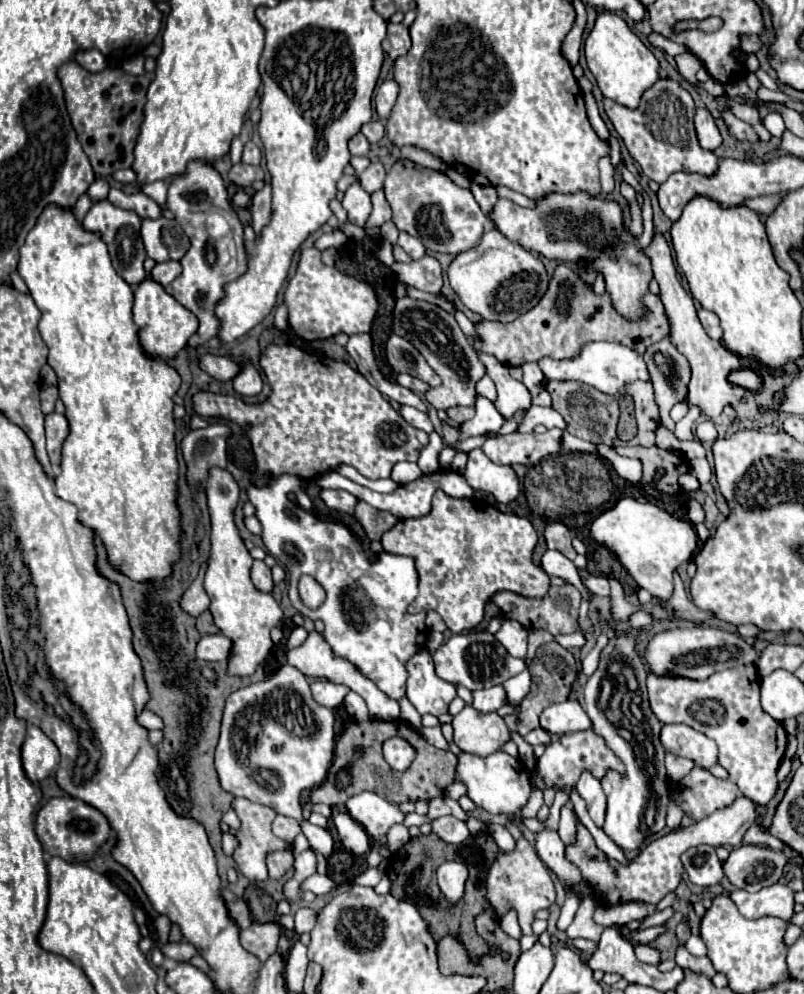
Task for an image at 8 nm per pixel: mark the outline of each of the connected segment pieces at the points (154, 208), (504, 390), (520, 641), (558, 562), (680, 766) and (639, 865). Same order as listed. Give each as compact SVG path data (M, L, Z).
M111 188L107 198L115 206L121 206L121 208L127 208L127 210L135 210L141 218L159 218L163 214L163 208L153 198L149 198L147 194L143 194L141 190L135 192L135 194L131 194L131 196L127 196L121 190Z
M479 352L479 358L483 360L485 368L487 368L487 374L491 376L491 380L495 382L497 386L497 402L495 402L495 408L501 412L501 416L505 420L511 420L519 410L527 410L531 408L531 394L529 390L513 380L509 376L509 368L503 366L499 360L495 360L493 356L489 354L481 354Z
M505 620L501 630L495 634L495 638L503 644L503 648L515 656L521 658L527 654L527 630L515 622L515 620Z
M547 550L547 552L543 554L543 558L541 558L541 568L543 568L549 576L557 576L557 578L563 578L565 582L573 584L573 586L581 592L582 597L588 602L590 601L590 594L583 582L581 582L575 564L573 564L569 558L565 558L561 552Z
M675 754L665 756L665 768L667 768L667 774L673 782L683 780L683 776L687 776L687 772L691 772L693 766L695 764L689 758L681 758L681 756L675 756Z
M739 796L731 806L715 810L711 816L691 824L691 826L679 826L677 830L671 830L653 842L649 842L635 858L629 860L629 864L621 864L609 856L605 856L591 832L581 824L579 818L575 818L577 824L577 838L573 844L567 844L567 860L575 864L583 876L583 882L587 882L593 890L593 896L599 900L601 906L617 906L617 904L627 904L627 902L643 902L643 904L657 904L667 892L675 890L683 878L683 864L679 856L699 844L709 844L709 846L737 846L743 840L743 834L747 828L755 822L755 806L749 798Z

